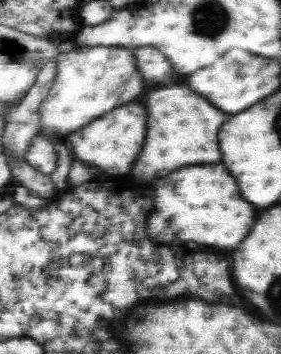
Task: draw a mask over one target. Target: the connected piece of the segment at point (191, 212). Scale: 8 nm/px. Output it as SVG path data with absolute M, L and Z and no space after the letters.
M222 163L212 165L188 165L172 171L166 177L154 179L154 181L142 181L136 177L128 177L128 187L136 187L134 191L140 193L140 197L146 197L152 201L152 211L149 211L146 219L146 237L148 241L156 245L182 245L182 243L202 243L202 245L218 245L226 249L234 249L242 237L246 237L246 229L254 225L254 207L246 203L238 191L238 185L234 177L228 175L226 167Z

